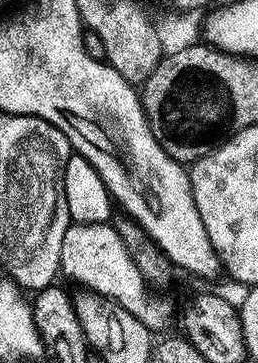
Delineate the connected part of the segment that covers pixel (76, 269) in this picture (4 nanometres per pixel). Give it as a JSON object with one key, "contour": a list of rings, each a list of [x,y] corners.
{"contour":[[[71,223],[61,244],[61,273],[80,284],[79,287],[120,304],[153,333],[158,334],[172,322],[173,306],[164,298],[149,296],[148,284],[111,223]]]}

